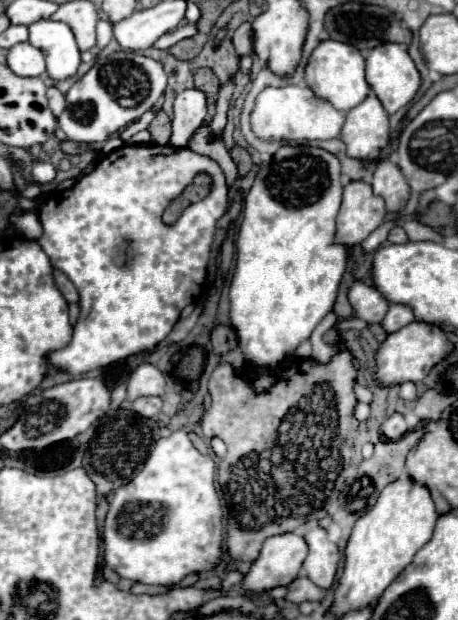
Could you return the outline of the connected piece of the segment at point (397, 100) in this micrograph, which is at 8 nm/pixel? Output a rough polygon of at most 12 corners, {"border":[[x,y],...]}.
{"border":[[404,44],[366,58],[366,82],[394,114],[422,86]]}

